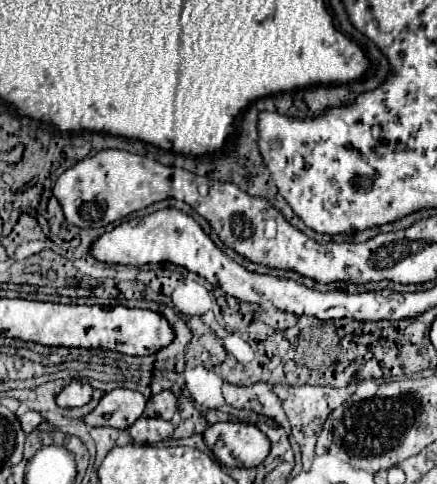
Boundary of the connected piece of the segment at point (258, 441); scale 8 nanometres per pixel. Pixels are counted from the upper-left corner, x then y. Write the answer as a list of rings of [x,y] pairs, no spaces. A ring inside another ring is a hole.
[[[215,423],[203,437],[215,457],[227,467],[257,467],[271,451],[267,435],[249,423]],[[219,437],[223,437],[225,445],[217,445]]]

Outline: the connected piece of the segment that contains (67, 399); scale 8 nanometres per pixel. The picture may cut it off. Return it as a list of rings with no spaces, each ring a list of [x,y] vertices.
[[[71,381],[57,395],[57,405],[59,407],[81,407],[81,405],[85,405],[85,403],[91,401],[91,395],[93,395],[93,387],[89,383]]]

